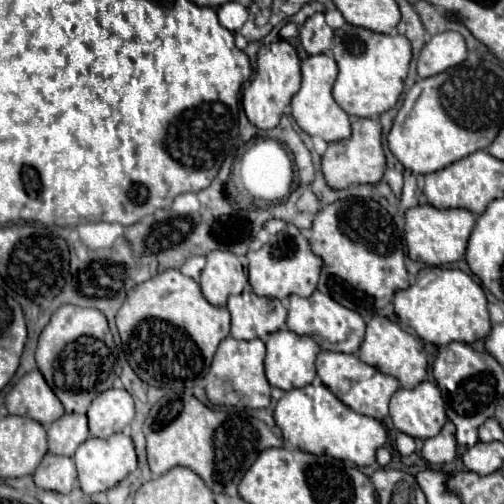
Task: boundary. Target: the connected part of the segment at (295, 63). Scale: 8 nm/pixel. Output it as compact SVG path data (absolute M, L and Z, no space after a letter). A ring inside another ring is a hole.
M278 40L274 44L262 46L258 52L258 66L256 66L256 76L252 82L244 88L242 92L242 106L248 116L248 120L260 128L260 130L270 130L276 128L286 104L290 104L292 96L300 90L300 60L296 50L286 42ZM286 76L288 76L288 88L286 88ZM288 96L288 102L286 102Z

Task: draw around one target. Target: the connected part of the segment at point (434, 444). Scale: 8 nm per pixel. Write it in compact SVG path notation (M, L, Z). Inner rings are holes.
M446 422L438 436L424 440L422 456L430 464L446 464L456 458L456 428L452 422Z

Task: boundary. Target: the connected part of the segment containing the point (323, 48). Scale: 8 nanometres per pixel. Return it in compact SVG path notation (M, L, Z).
M314 14L300 26L300 42L308 54L328 54L330 52L332 28L326 26L324 14Z

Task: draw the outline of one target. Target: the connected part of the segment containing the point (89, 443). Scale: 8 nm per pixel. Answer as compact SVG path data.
M116 432L110 438L88 438L74 454L76 470L78 470L78 482L80 488L86 494L96 494L104 492L112 486L116 486L120 480L124 480L130 472L136 470L136 452L134 452L134 442L130 436Z

